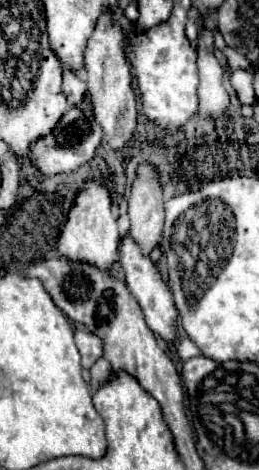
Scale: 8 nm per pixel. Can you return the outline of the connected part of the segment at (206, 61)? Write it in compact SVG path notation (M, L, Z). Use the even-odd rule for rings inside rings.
M199 27L201 47L197 49L199 65L199 113L207 117L219 117L229 107L229 95L221 83L223 69L213 55L213 37L209 31Z

